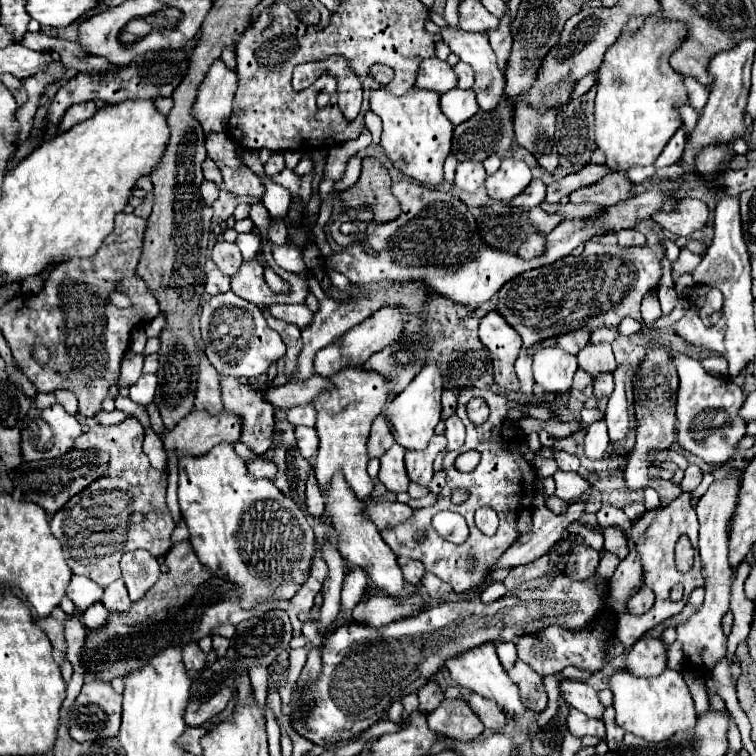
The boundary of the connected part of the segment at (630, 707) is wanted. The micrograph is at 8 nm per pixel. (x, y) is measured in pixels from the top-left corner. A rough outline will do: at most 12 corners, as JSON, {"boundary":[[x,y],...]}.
{"boundary":[[617,670],[615,722],[647,742],[697,722],[677,670]]}

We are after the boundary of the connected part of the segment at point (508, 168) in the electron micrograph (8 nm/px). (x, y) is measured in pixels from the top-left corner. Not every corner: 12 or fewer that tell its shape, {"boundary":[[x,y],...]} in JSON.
{"boundary":[[519,158],[485,178],[493,200],[513,200],[533,180]]}

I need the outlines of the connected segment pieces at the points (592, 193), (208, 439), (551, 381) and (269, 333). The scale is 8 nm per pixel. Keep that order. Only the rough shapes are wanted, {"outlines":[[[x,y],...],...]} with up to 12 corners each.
{"outlines":[[[621,172],[575,190],[573,204],[597,206],[627,200],[633,182]],[[193,410],[163,448],[203,456],[221,442],[237,442],[239,416]],[[541,348],[533,354],[535,384],[567,392],[577,356]],[[233,292],[203,304],[207,360],[257,378],[285,356],[261,310]]]}

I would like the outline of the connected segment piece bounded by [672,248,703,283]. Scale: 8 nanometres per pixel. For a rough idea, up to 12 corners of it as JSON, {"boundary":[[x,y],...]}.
{"boundary":[[682,248],[672,267],[673,282],[692,274],[701,262],[698,255]]}

